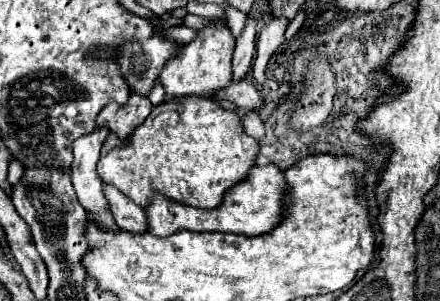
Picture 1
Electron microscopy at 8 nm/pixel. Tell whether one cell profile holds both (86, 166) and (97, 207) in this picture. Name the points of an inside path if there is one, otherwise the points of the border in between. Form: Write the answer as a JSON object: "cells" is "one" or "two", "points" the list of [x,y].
{"cells":"one","points":[[93,187]]}

